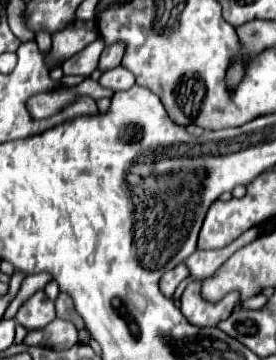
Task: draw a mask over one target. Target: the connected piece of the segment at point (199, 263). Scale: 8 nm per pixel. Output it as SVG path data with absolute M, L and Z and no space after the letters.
M252 227L248 233L240 235L238 239L225 248L218 249L218 251L200 251L200 249L198 249L194 255L190 255L190 259L186 259L186 265L188 265L188 269L190 269L190 275L192 275L194 279L204 279L204 277L216 273L216 271L222 267L222 263L224 263L232 253L252 243L258 235L260 235L260 229Z

